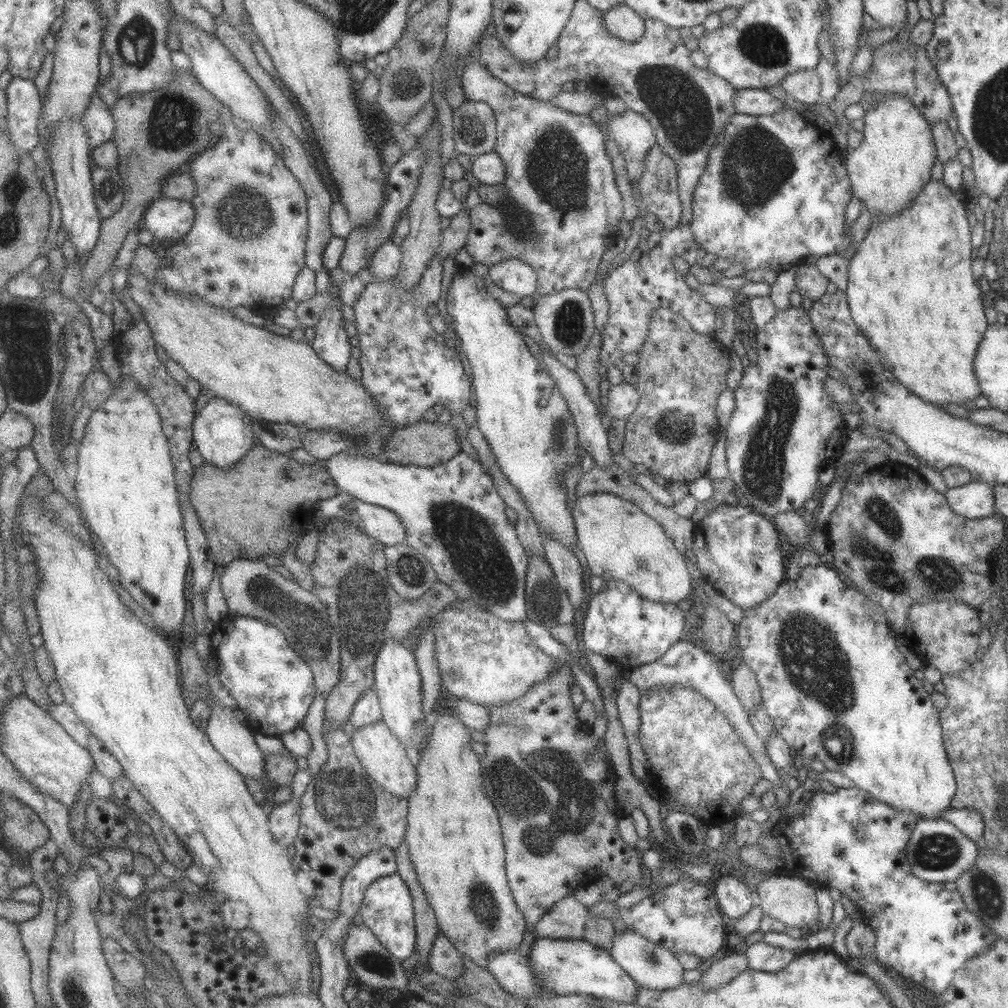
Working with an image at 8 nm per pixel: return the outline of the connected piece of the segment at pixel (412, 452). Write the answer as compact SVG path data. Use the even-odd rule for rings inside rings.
M425 419L406 427L398 428L394 432L394 436L390 438L386 448L390 462L425 467L436 467L449 463L450 460L465 452L462 448L460 435L458 435L458 431L456 431L456 427L452 423L428 422Z

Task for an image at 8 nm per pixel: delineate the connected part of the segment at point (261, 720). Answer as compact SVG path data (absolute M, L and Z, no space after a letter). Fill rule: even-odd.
M232 616L226 626L230 630L222 630L222 624L218 624L218 636L214 638L212 647L220 663L219 679L237 700L240 710L250 718L254 732L278 737L304 727L314 701L318 698L317 679L313 667L292 647L286 631L273 626L270 621L246 616L240 617L240 621Z

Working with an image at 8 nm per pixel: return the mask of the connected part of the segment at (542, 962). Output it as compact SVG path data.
M538 937L530 948L530 961L536 975L548 989L560 995L591 994L597 998L610 998L624 1004L634 1004L638 984L602 947L586 939L554 939Z

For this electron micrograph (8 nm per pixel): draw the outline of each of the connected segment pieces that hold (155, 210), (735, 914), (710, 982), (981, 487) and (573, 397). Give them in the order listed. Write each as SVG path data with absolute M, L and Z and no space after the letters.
M163 197L152 204L143 227L150 231L155 239L159 239L160 241L175 240L179 243L186 239L187 235L192 232L197 221L197 215L198 212L193 206L192 201Z
M722 876L716 884L715 895L721 912L728 919L742 918L757 902L748 886L734 876Z
M732 953L718 959L696 983L700 984L702 990L714 990L732 978L736 978L736 975L744 972L748 967L748 958L744 953Z
M972 480L965 485L948 488L948 506L966 518L986 518L997 514L994 504L994 485L984 481Z
M554 352L543 353L543 359L548 368L548 372L554 376L554 380L558 382L560 390L562 390L563 394L570 403L573 414L576 417L576 422L578 423L578 428L580 428L581 444L584 446L585 451L594 458L595 466L606 467L606 469L608 469L612 463L621 461L618 456L615 456L611 452L611 448L609 446L609 436L606 432L607 429L602 425L600 418L601 414L598 413L597 405L594 403L594 400L592 400L590 394L588 394L589 388L584 382L584 379L580 377L580 374L578 374L578 371L576 371L576 369L571 370L568 366L566 366L566 364L564 364L564 362L560 362L560 360L558 360L558 356L554 355Z

